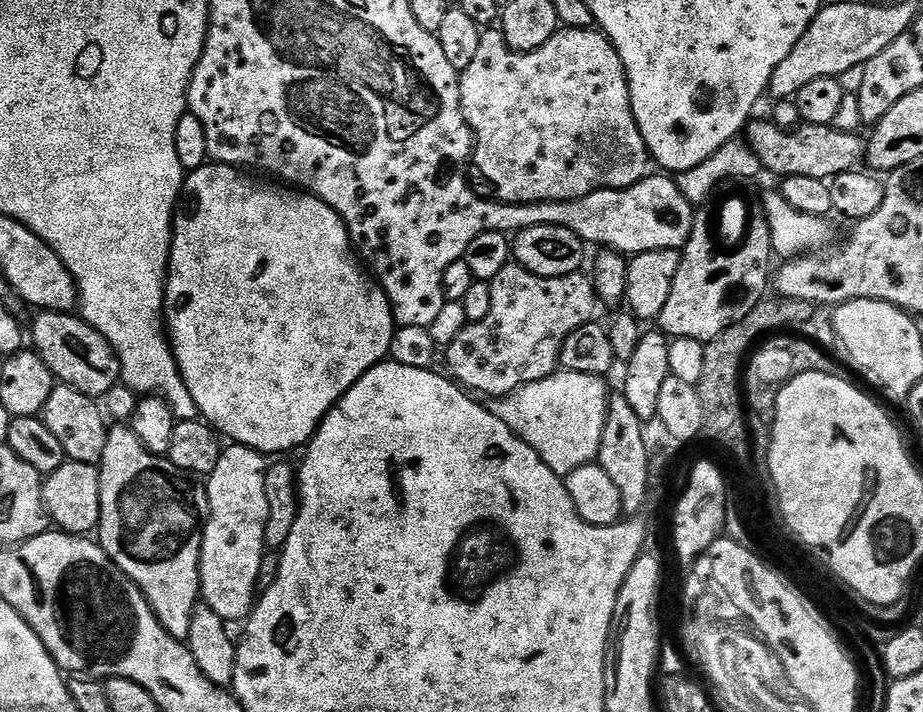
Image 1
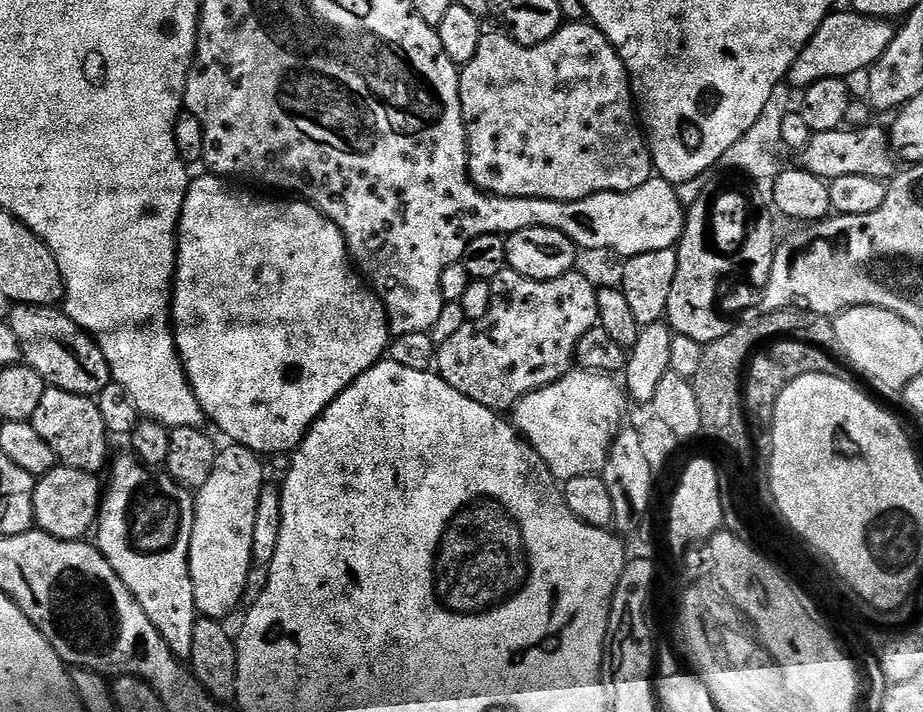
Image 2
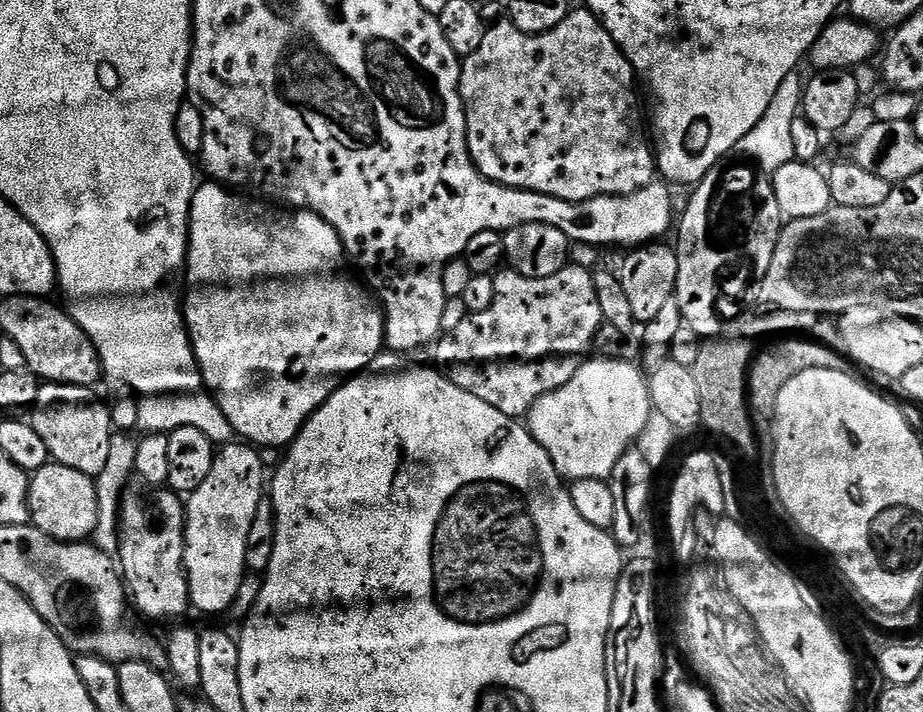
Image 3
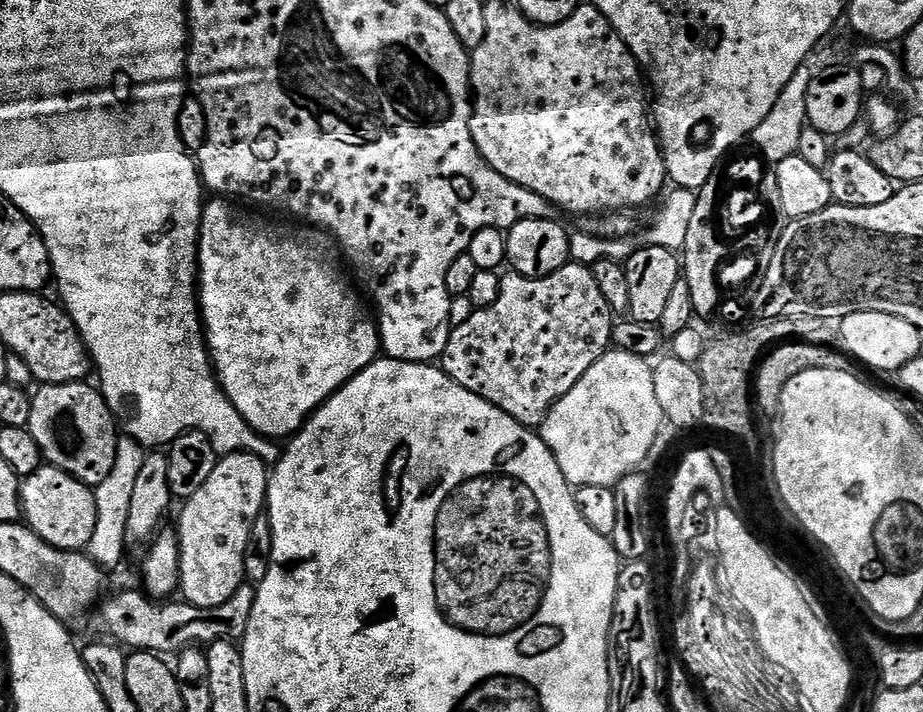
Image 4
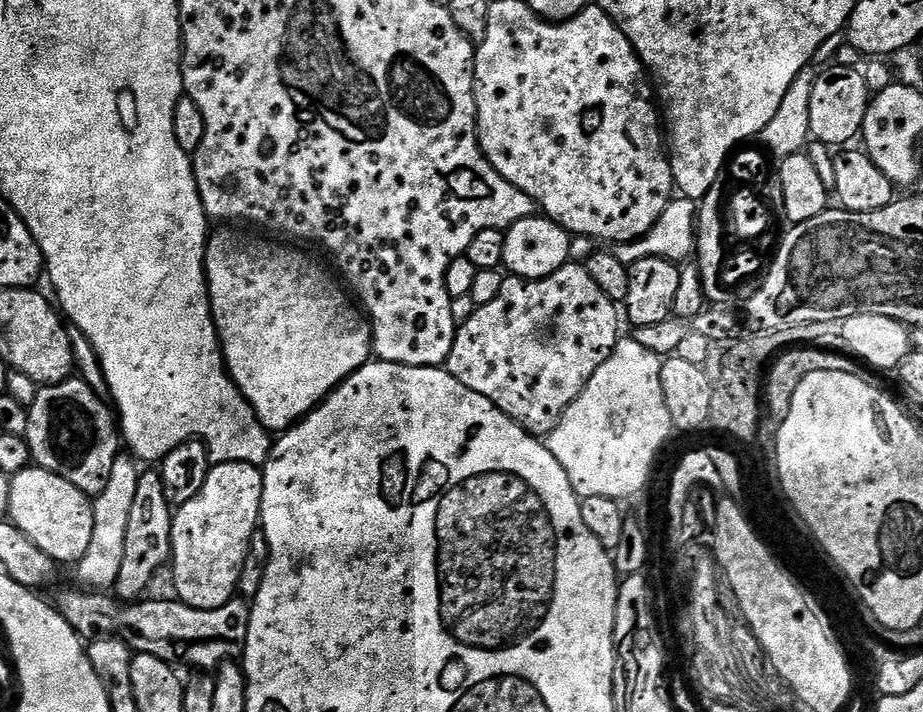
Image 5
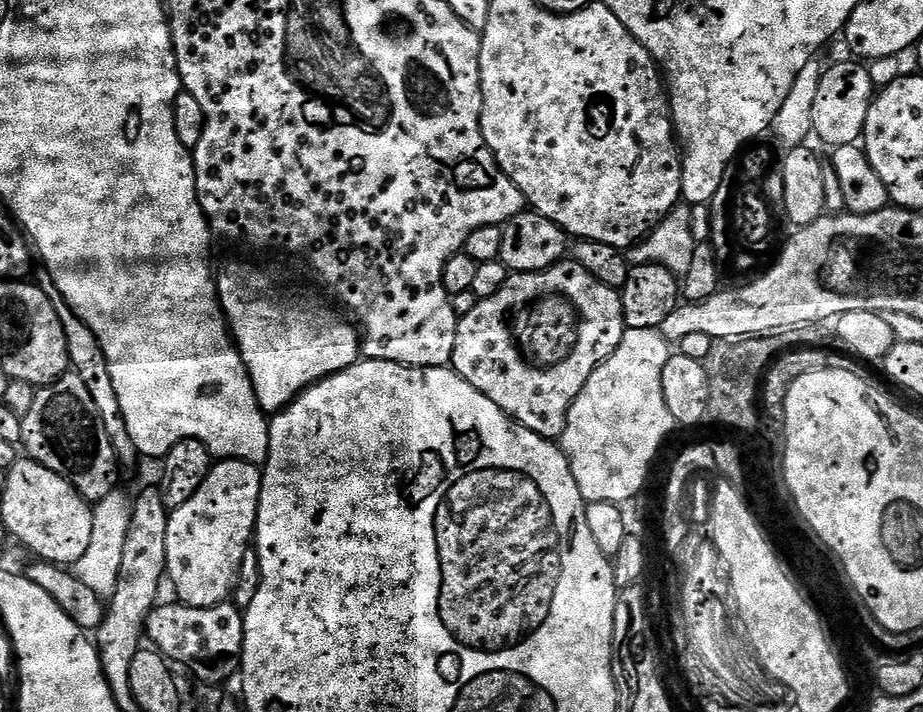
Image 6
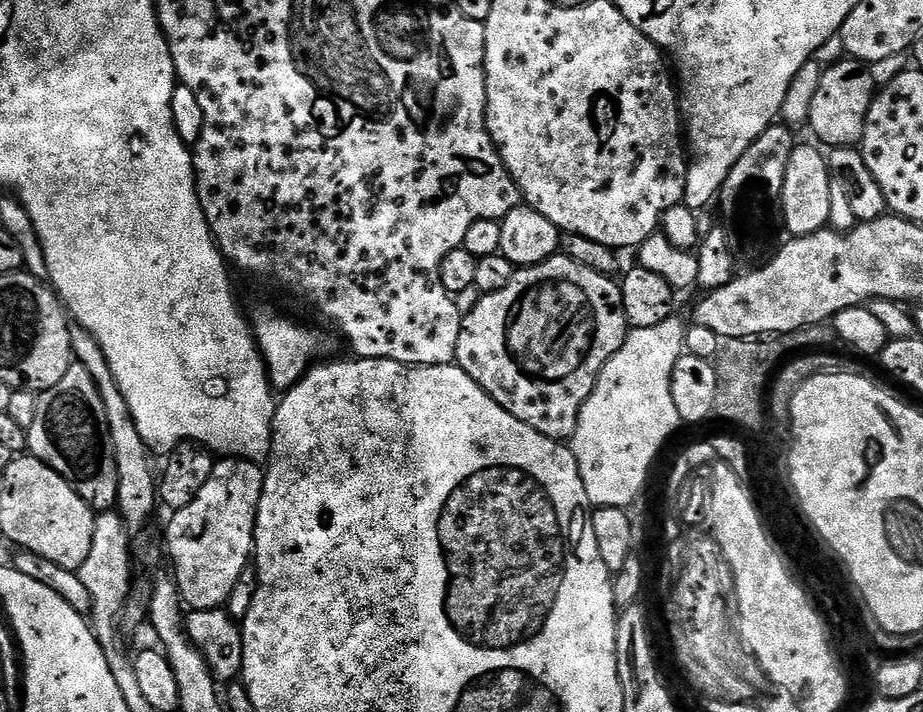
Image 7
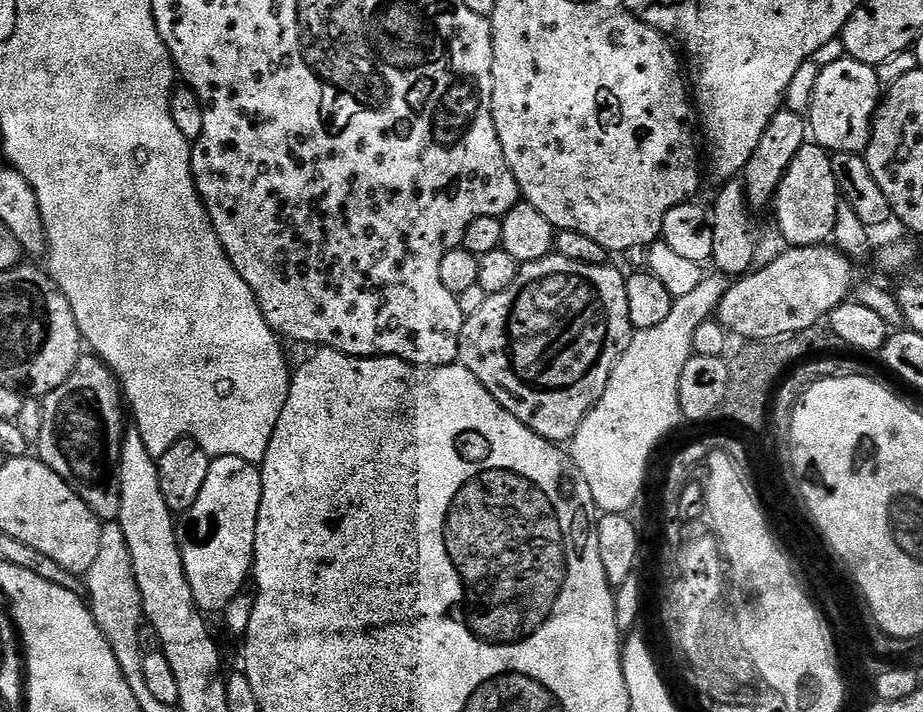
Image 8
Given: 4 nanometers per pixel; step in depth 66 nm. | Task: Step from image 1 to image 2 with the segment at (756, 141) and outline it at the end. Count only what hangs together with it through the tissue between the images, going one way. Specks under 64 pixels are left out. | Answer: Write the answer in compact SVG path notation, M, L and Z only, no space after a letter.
M843 127L813 135L805 148L798 152L799 167L829 182L846 178L846 174L862 174L866 178L887 181L893 175L894 153L887 131L880 128L860 128L857 132L844 132Z

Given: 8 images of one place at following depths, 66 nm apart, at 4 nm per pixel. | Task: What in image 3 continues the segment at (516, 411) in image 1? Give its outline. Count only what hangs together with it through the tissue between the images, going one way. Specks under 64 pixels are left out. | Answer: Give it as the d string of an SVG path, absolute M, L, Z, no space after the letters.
M585 359L574 378L566 382L566 386L538 398L538 402L534 402L534 406L528 411L528 431L548 451L554 466L565 481L571 482L582 478L608 480L614 466L618 466L622 454L626 454L629 448L637 443L653 411L645 373L636 367L635 363L627 360Z

